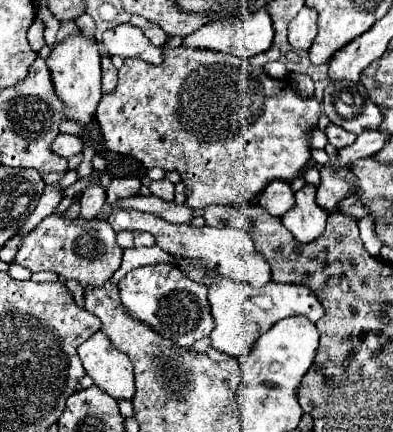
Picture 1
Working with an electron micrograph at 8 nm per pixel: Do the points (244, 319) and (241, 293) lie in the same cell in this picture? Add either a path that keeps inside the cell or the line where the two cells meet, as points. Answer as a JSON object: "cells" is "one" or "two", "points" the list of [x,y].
{"cells":"one","points":[[239,318]]}

